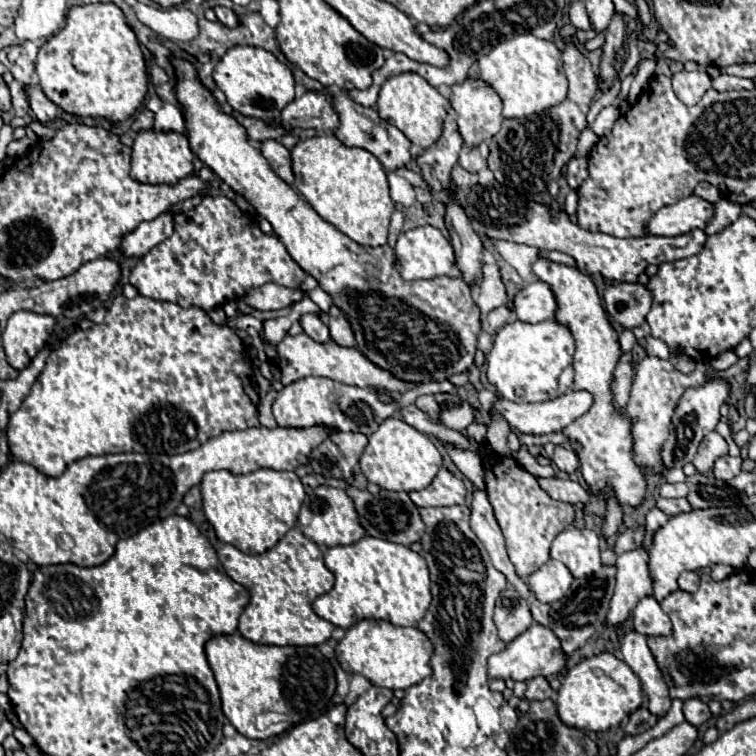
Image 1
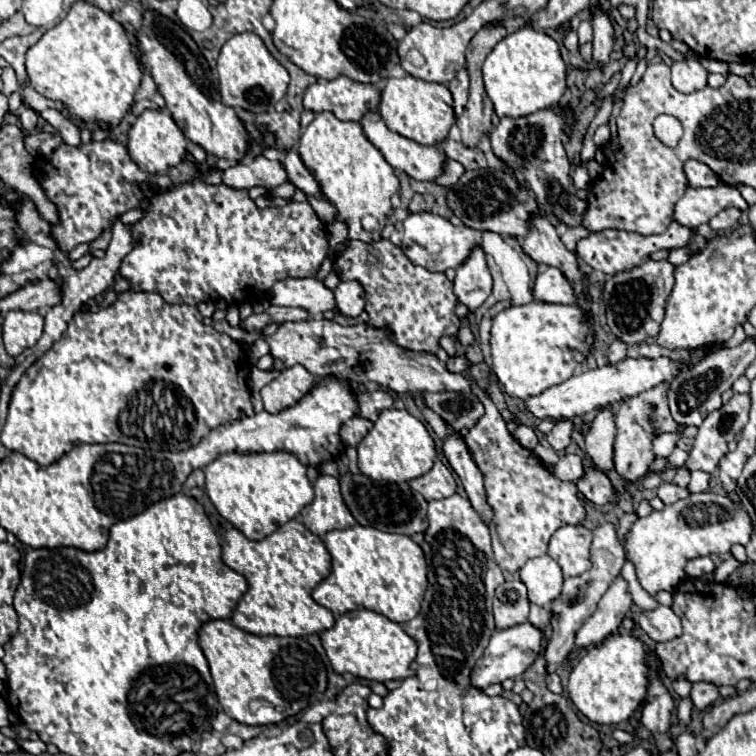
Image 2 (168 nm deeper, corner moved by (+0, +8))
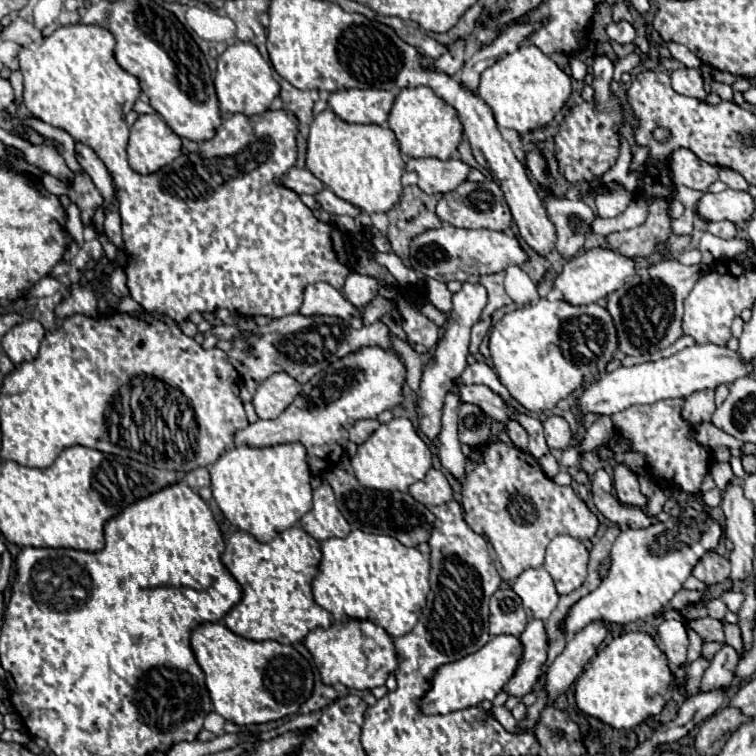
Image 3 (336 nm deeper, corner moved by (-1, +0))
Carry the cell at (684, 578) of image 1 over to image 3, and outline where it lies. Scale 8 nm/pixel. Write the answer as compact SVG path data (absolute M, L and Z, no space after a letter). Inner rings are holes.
M706 553L706 555L698 561L698 565L694 567L692 575L694 575L698 581L706 583L706 585L722 583L722 581L726 581L728 575L730 575L730 561L724 559L724 557L720 557L718 553Z

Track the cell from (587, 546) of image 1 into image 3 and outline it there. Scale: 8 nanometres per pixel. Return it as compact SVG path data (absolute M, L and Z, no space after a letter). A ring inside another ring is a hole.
M558 535L550 541L544 569L552 575L560 595L570 593L584 583L588 557L590 553L584 543L570 535Z

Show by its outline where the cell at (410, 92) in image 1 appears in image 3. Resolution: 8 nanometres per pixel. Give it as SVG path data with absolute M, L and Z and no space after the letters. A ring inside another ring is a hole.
M430 87L402 89L392 105L388 127L394 131L400 153L406 157L438 157L442 161L450 159L456 153L456 147L462 137L462 125L458 113L452 105L440 99Z

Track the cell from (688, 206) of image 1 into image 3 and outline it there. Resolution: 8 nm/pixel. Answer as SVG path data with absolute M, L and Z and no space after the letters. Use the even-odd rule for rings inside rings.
M726 189L722 193L710 193L706 191L700 201L696 203L696 215L704 221L732 221L732 223L744 223L748 221L752 215L754 215L754 199L748 195L748 193L742 193L742 191L732 191L732 189Z

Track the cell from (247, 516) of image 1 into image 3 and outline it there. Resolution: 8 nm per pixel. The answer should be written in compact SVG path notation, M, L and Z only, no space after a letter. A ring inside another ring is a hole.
M300 443L276 447L234 447L208 467L212 495L224 517L260 543L270 543L282 531L298 525L312 507L310 469L306 449Z

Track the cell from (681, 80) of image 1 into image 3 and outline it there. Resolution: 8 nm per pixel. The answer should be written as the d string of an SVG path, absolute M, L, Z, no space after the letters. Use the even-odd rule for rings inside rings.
M700 65L698 69L688 69L688 67L680 67L672 71L672 89L680 95L688 95L688 97L696 97L700 101L706 99L706 91L704 91L704 79L712 75L712 69L708 65Z

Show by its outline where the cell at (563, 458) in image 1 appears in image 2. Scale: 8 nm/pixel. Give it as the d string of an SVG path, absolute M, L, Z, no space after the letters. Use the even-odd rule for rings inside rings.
M561 419L555 421L555 427L551 429L551 433L547 433L547 441L555 451L563 453L563 449L571 443L571 433L573 433L573 423L569 419Z

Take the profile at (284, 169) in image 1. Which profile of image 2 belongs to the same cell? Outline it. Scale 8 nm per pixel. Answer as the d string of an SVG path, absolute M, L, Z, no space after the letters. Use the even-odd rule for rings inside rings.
M287 151L285 161L283 161L283 167L285 167L287 173L289 173L289 181L291 181L297 189L305 191L307 195L313 195L315 199L325 199L323 193L321 193L319 183L317 183L315 177L307 171L307 167L303 165L303 161L301 161L301 157L299 157L297 151Z

